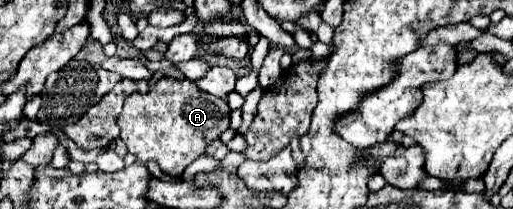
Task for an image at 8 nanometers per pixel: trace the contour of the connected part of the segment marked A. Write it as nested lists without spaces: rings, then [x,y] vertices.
[[[163,77],[161,81],[151,85],[149,93],[133,93],[125,99],[125,105],[123,105],[123,111],[117,119],[117,125],[121,129],[121,139],[125,141],[129,153],[133,153],[137,157],[137,161],[147,163],[153,159],[159,163],[159,167],[167,175],[179,177],[189,163],[193,163],[199,155],[203,155],[203,149],[213,139],[217,139],[223,131],[229,129],[229,105],[223,99],[217,99],[217,97],[211,97],[209,93],[203,93],[189,79],[179,81],[175,77]]]

